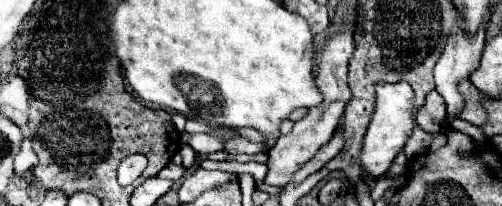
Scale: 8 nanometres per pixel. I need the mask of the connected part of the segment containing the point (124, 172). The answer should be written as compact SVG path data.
M139 153L129 155L127 159L123 159L121 165L119 165L119 169L117 169L119 183L121 183L123 187L125 187L125 185L131 185L131 183L143 173L145 165L147 165L147 157L145 157L145 155L139 155Z

